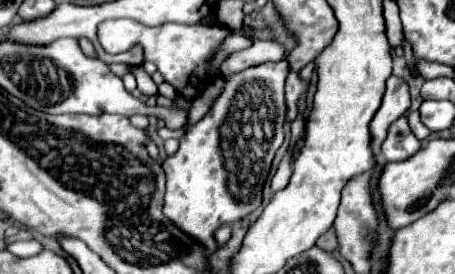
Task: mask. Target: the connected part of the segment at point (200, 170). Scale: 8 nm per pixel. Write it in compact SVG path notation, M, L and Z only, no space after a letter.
M281 60L249 68L227 78L225 90L213 104L213 110L189 128L189 132L181 138L179 150L163 162L163 170L167 176L163 214L177 228L195 238L205 248L205 254L213 254L219 248L219 244L215 242L217 228L243 220L263 202L263 184L269 176L275 152L283 144L283 124L287 112L283 100L283 84L289 72L289 62Z

